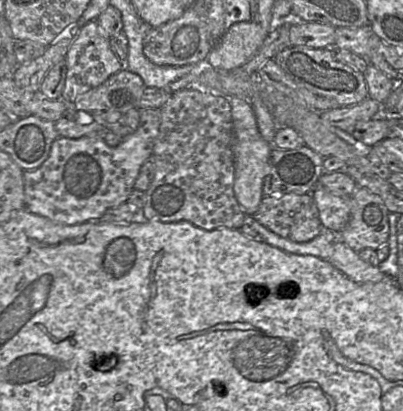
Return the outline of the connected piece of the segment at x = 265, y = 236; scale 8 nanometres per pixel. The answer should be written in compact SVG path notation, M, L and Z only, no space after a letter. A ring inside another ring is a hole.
M246 215L245 222L253 228L263 241L281 250L298 255L313 255L321 259L329 259L333 253L334 243L338 240L338 234L323 227L320 233L311 241L297 243L283 238L269 229L265 228L252 216Z

